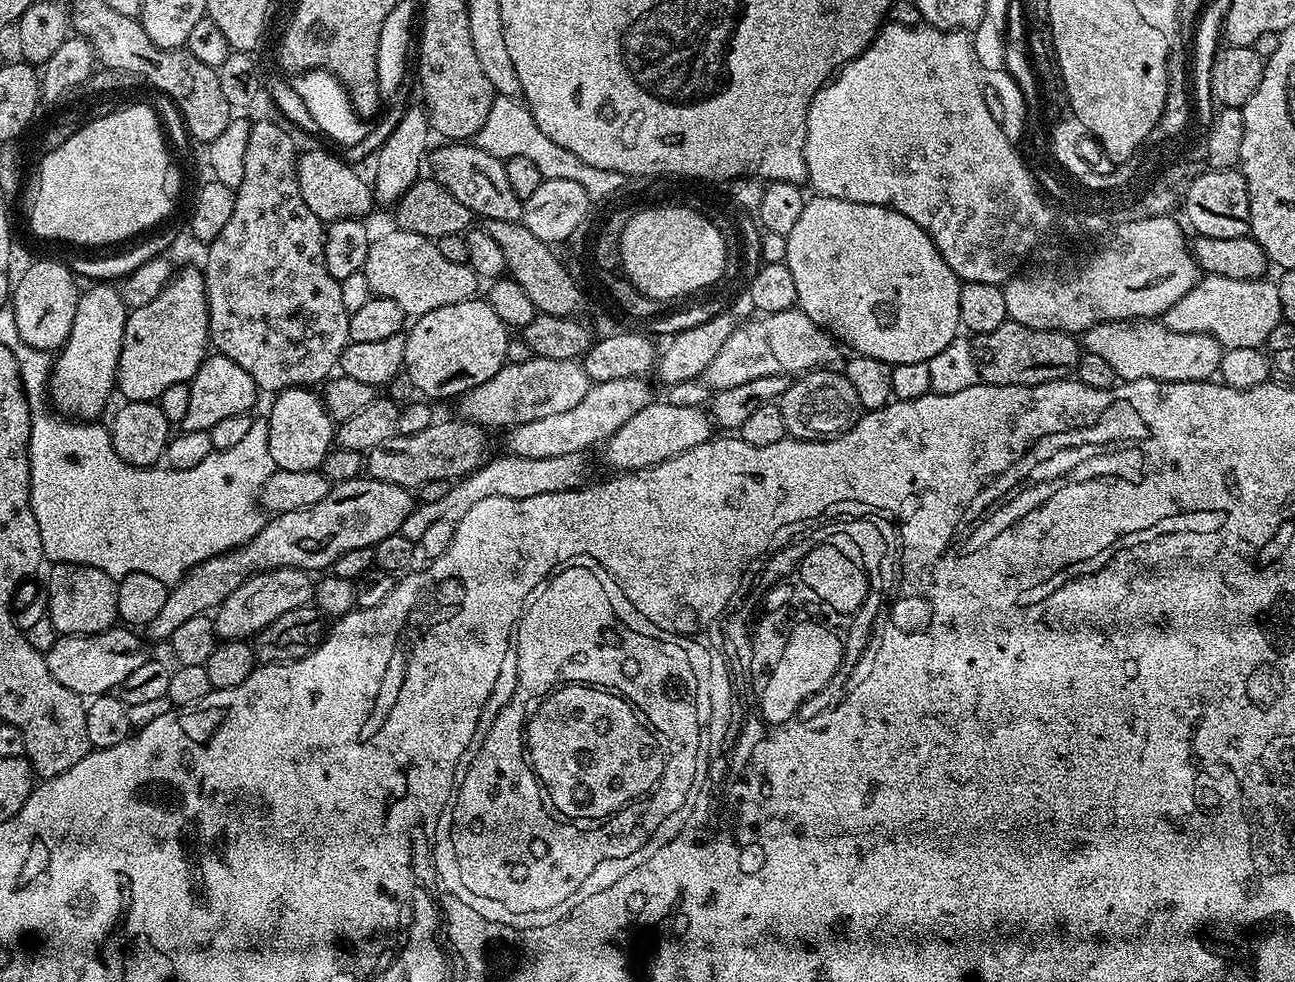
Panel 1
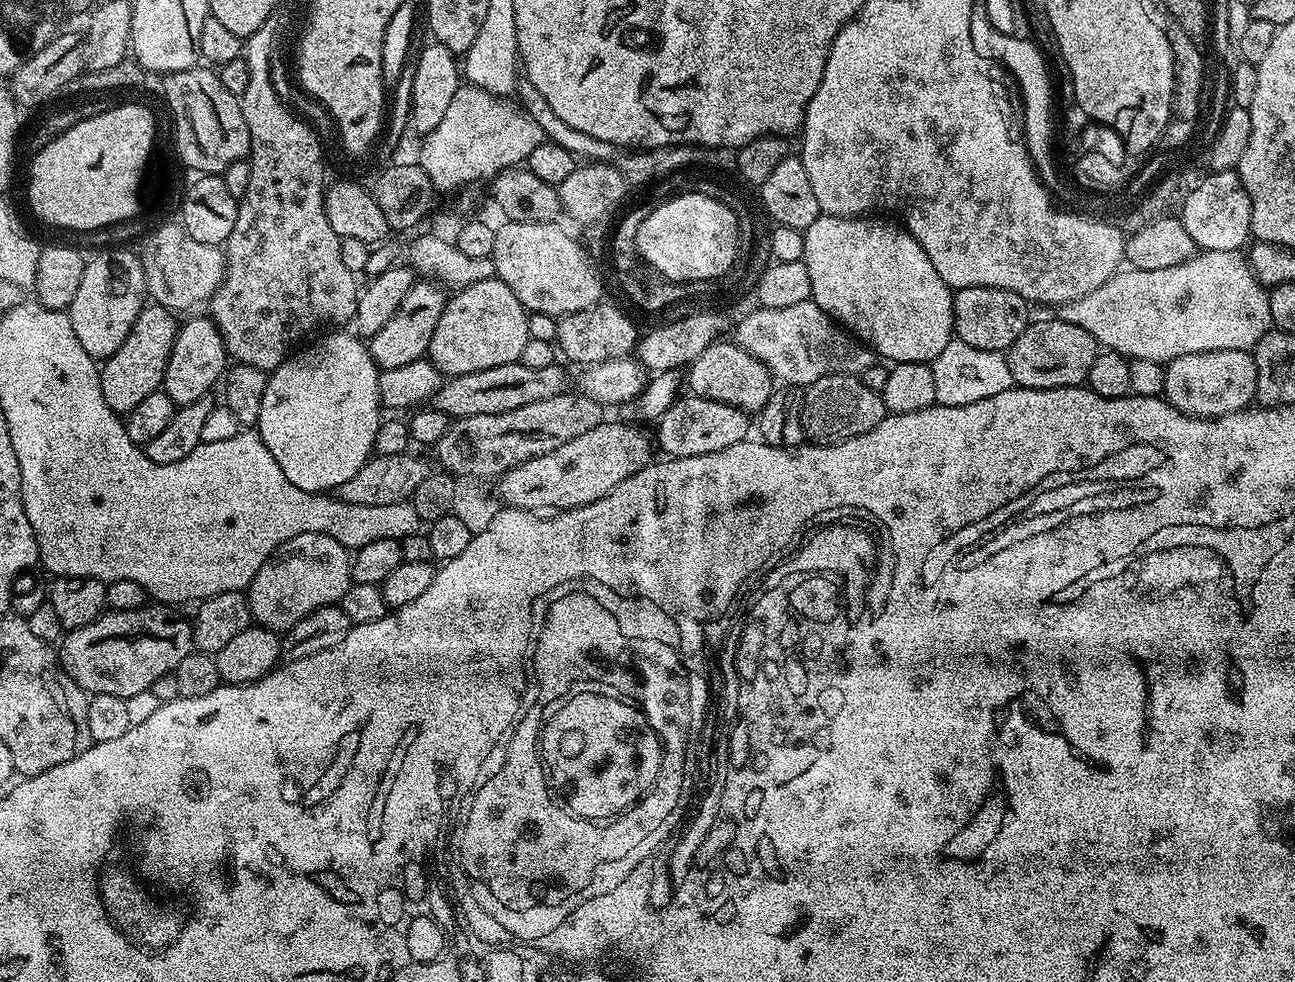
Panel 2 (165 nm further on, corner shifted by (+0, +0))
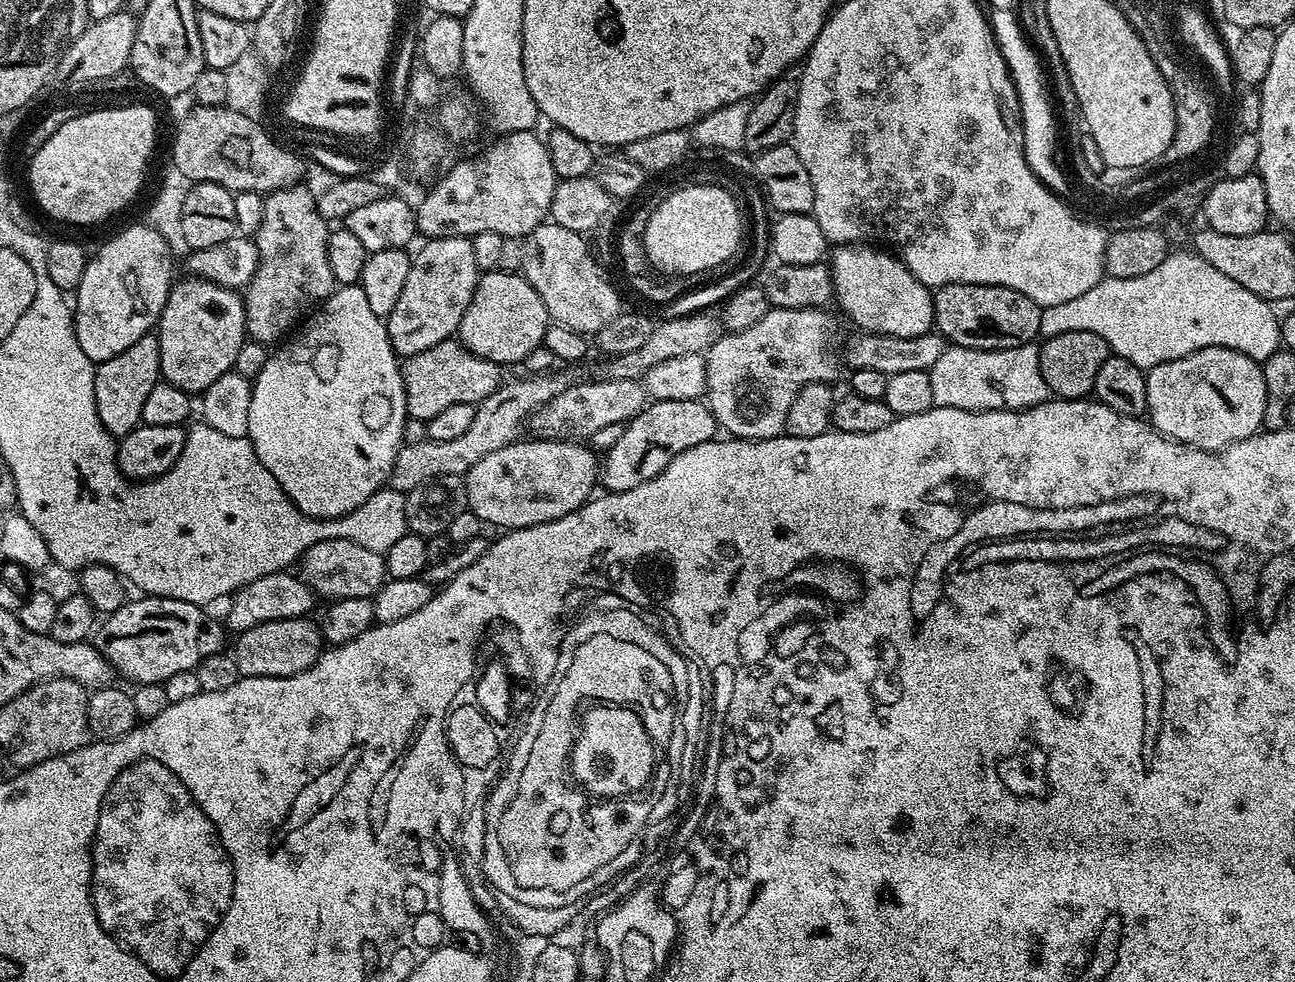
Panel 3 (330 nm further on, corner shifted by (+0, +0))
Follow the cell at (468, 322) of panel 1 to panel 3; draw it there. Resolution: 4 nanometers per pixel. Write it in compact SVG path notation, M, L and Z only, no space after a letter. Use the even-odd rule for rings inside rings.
M485 272L476 282L476 289L470 298L470 306L466 306L466 314L462 314L462 322L458 339L466 350L478 354L478 358L486 358L501 366L519 365L526 354L535 347L543 345L544 335L548 329L550 317L542 298L538 298L538 290L530 286L530 282L522 274L515 272Z

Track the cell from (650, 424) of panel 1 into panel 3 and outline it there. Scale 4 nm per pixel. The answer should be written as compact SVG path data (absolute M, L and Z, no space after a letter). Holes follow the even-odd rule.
M521 438L510 446L486 454L465 473L467 509L478 517L481 523L500 526L502 530L545 524L572 513L591 499L592 490L598 484L599 465L599 457L589 445L577 441Z

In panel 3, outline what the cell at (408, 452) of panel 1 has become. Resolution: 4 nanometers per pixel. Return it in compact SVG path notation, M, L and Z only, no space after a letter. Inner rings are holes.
M593 378L585 384L566 386L531 416L527 431L538 440L567 440L584 442L598 430L615 424L625 425L633 420L650 402L648 391L640 380L602 380Z

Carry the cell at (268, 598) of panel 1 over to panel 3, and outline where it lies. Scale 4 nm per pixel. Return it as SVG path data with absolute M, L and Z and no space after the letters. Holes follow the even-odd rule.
M323 540L305 550L298 561L298 575L312 587L317 597L324 599L325 596L325 601L331 602L375 596L376 591L384 584L388 571L384 565L384 557L379 552L366 550L366 546L358 546L358 542Z

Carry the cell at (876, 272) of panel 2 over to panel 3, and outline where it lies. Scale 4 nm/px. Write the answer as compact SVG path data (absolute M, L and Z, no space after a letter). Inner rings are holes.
M839 245L832 253L832 260L830 256L830 271L832 273L832 285L833 285L833 295L837 305L840 304L841 308L846 312L847 316L853 320L853 322L858 325L861 331L868 331L874 333L888 334L892 337L920 337L922 334L929 332L933 329L935 325L935 320L933 318L933 300L931 289L925 287L924 284L918 282L903 263L901 263L899 257L892 255L889 251L882 248L863 245Z

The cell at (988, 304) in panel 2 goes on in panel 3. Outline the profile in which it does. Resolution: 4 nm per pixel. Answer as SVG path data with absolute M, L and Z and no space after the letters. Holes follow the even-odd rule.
M947 284L932 292L935 331L949 345L1002 350L1031 344L1040 336L1041 307L1026 294L993 284Z

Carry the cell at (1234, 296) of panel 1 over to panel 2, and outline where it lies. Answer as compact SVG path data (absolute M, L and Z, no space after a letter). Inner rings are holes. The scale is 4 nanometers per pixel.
M1214 250L1213 252L1201 251L1192 259L1182 262L1178 266L1166 266L1166 270L1121 270L1111 276L1105 284L1098 286L1098 290L1090 290L1090 294L1082 294L1082 298L1074 298L1070 302L1059 305L1059 319L1070 322L1074 326L1082 326L1086 334L1090 334L1101 349L1110 352L1121 352L1132 360L1153 360L1155 364L1163 365L1174 358L1182 358L1182 354L1198 354L1199 352L1213 352L1214 350L1252 350L1256 343L1263 338L1273 327L1268 301L1269 289L1258 282L1248 264L1248 257L1243 251L1231 252L1230 250Z

